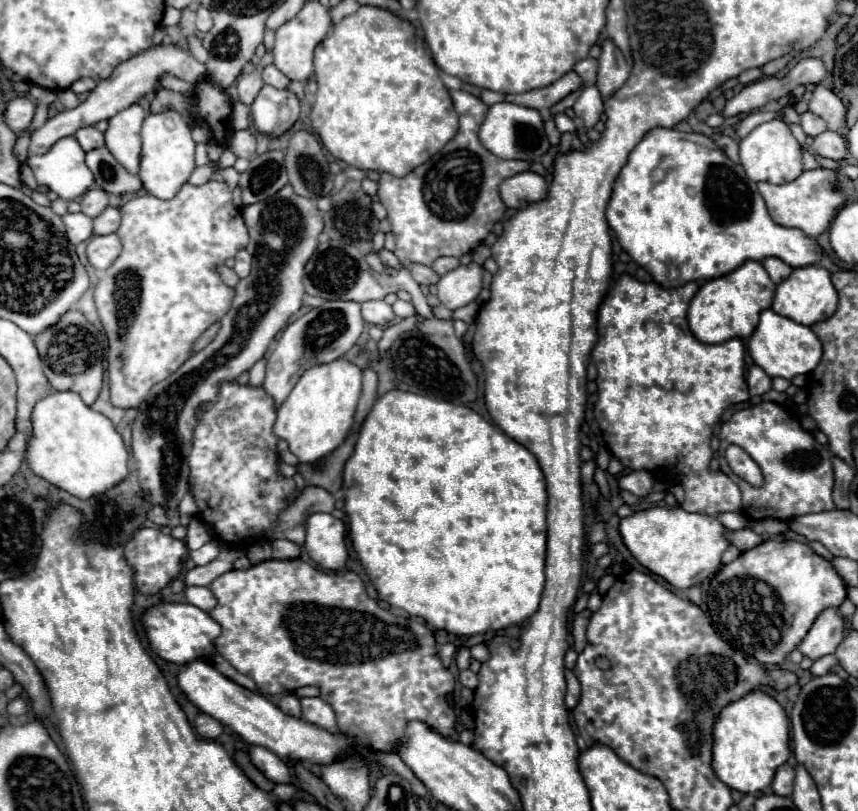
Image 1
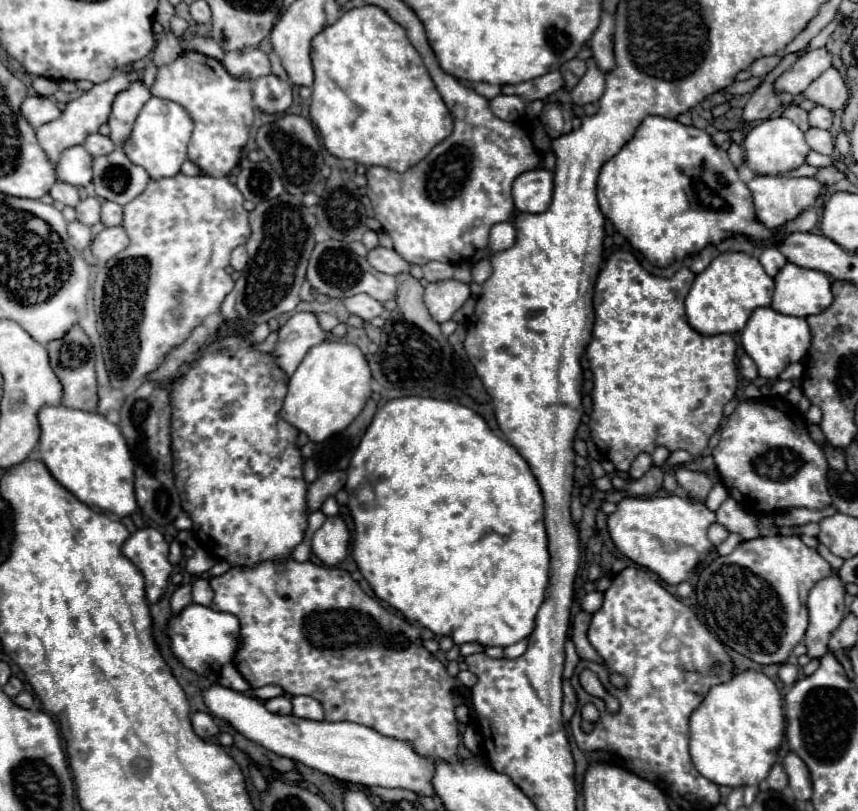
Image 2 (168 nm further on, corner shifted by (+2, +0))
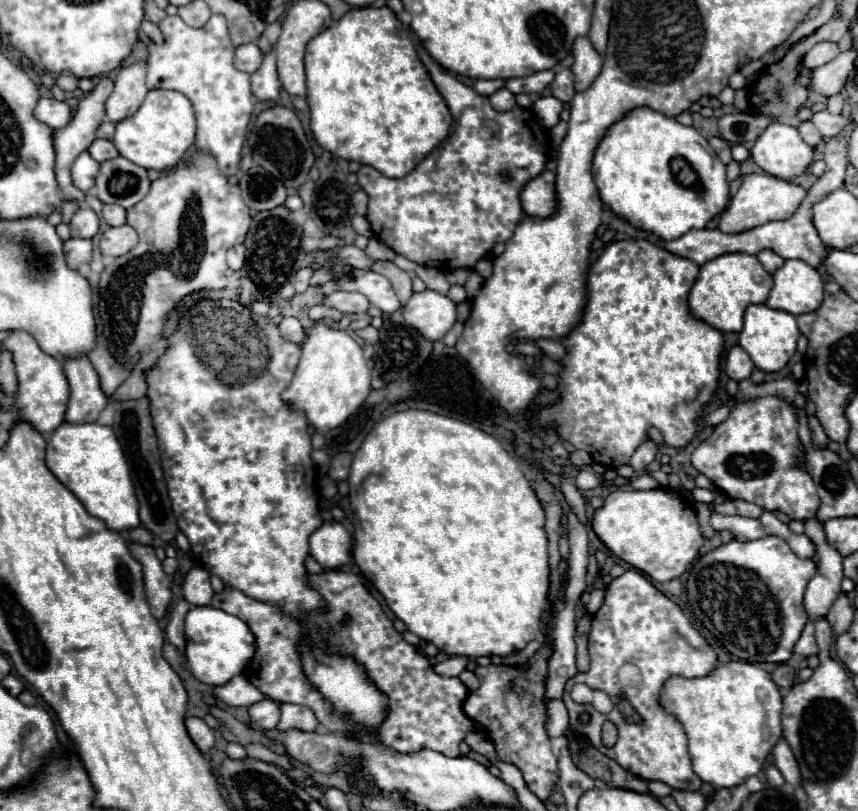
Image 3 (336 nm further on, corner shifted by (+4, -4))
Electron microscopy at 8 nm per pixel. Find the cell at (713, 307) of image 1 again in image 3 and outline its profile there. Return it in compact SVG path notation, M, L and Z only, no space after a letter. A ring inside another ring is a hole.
M724 254L704 266L688 294L690 314L720 332L740 332L744 308L748 304L764 304L772 290L772 274L768 274L756 256L750 254Z

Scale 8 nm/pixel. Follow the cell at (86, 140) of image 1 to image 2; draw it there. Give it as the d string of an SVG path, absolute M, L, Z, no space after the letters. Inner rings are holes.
M90 134L84 142L84 148L92 154L92 156L104 156L104 154L110 154L114 152L118 146L108 138L108 136L102 136L102 134Z

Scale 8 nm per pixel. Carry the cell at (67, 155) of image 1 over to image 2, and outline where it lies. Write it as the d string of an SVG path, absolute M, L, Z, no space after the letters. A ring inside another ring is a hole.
M74 146L62 152L56 166L58 178L72 186L88 186L92 182L92 156L84 146Z

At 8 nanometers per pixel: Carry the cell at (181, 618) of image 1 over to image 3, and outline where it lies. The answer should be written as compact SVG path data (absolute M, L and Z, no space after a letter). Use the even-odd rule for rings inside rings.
M212 606L190 608L190 612L186 614L184 636L186 636L186 660L190 672L194 674L196 680L210 686L226 684L232 676L240 674L256 650L250 628L238 616L226 614L224 610Z

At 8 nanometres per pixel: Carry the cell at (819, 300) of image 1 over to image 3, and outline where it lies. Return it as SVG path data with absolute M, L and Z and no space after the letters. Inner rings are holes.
M786 260L784 266L774 272L774 288L772 288L766 304L770 308L792 312L794 316L800 316L800 314L814 312L822 304L822 298L824 298L822 274L816 268L812 268L810 264L804 264L802 260Z

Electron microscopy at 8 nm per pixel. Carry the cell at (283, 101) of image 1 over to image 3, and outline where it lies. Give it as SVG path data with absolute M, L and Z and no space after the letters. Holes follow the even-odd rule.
M274 50L264 56L264 62L258 72L252 74L252 94L258 102L276 102L280 98L280 80L276 72Z

